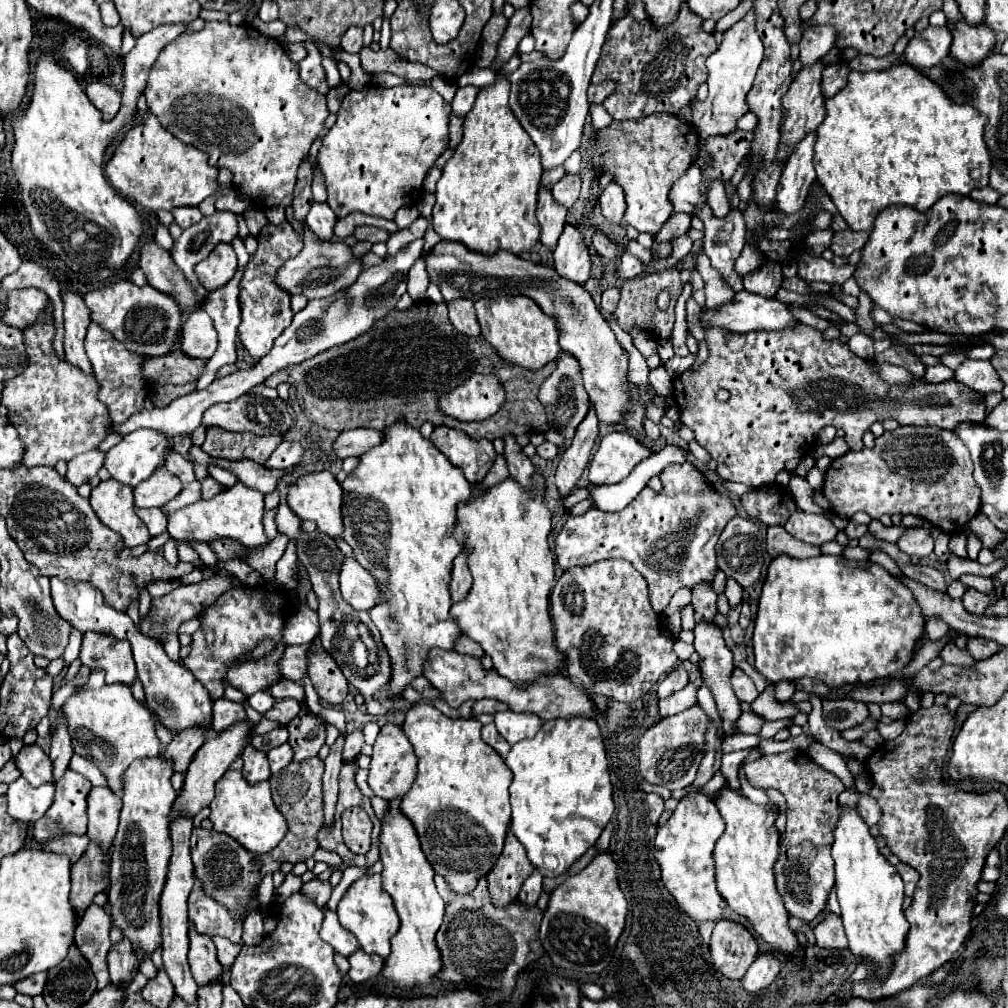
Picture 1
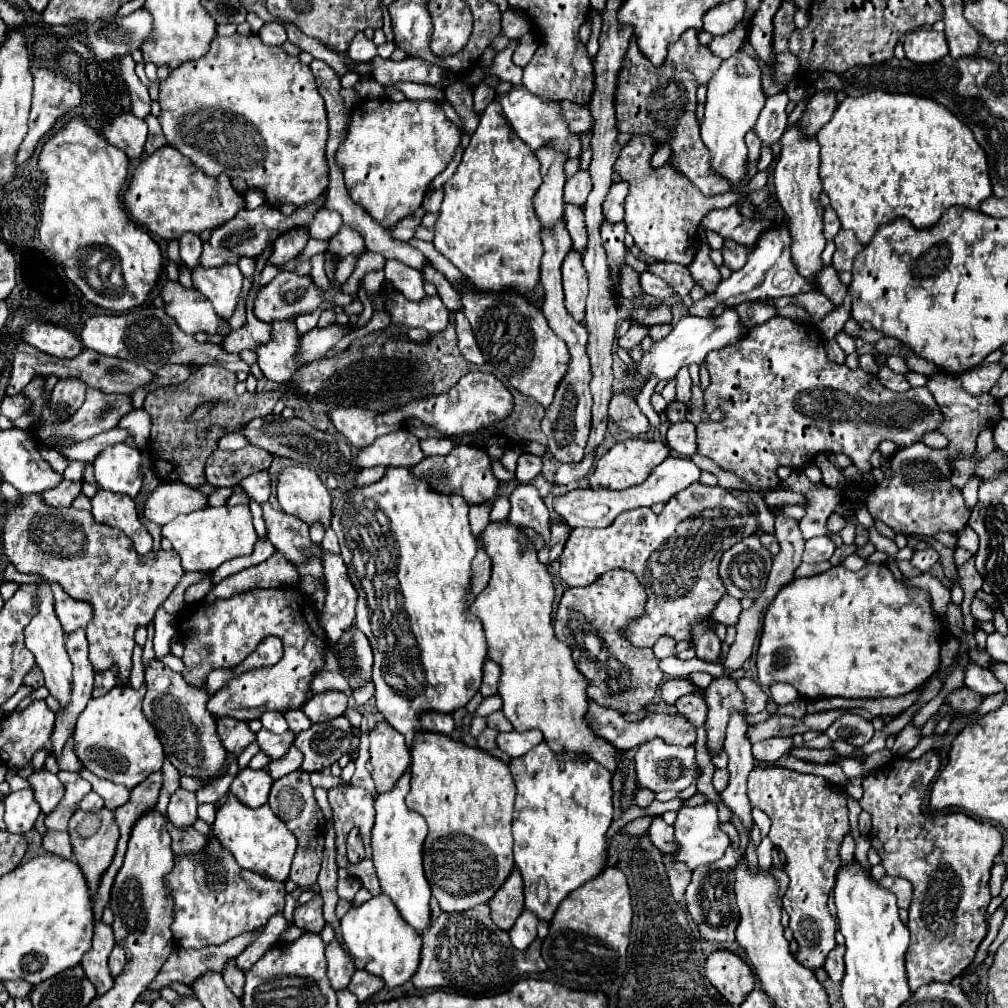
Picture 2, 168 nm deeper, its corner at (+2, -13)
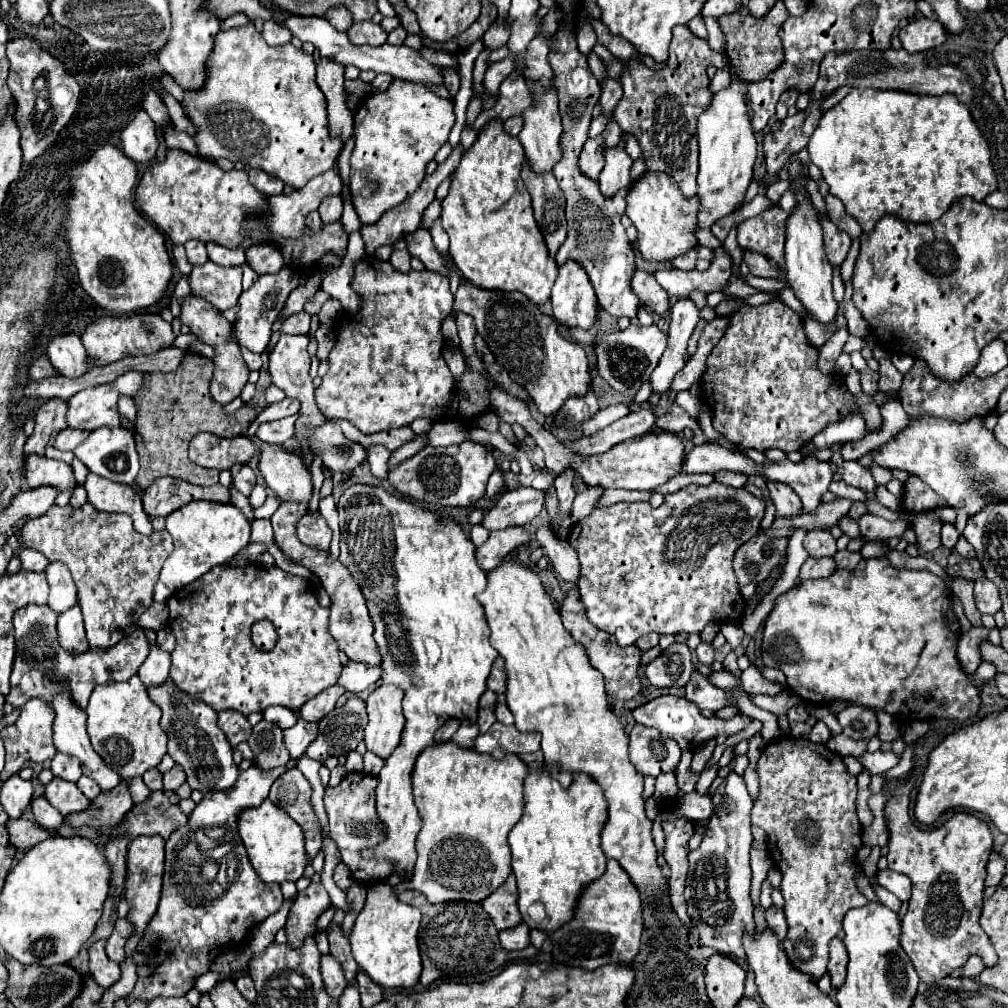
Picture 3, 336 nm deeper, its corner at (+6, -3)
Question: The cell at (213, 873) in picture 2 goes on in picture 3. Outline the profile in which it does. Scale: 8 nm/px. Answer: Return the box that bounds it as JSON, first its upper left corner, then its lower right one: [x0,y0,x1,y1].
[125,766,287,1004]

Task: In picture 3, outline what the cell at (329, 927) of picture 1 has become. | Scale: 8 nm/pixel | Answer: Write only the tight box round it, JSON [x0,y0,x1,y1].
[321,956,347,1000]

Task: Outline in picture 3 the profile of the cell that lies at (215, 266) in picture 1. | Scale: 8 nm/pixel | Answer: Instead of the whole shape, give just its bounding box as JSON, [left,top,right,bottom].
[189,262,241,312]

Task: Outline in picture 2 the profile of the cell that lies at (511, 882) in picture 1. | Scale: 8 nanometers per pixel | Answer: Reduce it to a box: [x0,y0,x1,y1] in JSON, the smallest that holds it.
[489,868,523,930]

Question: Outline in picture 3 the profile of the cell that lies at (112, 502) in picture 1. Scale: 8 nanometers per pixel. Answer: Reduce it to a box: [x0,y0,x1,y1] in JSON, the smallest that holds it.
[83,472,153,536]

